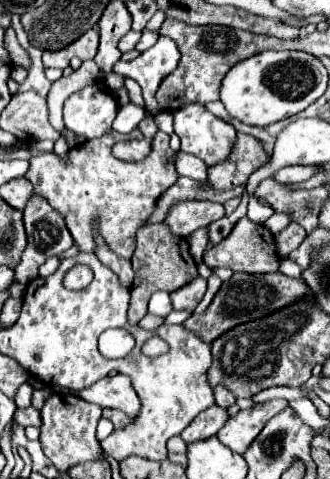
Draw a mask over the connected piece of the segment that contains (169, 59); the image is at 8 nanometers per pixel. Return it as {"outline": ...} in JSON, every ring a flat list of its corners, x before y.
{"outline":[[160,36,158,42,152,48,148,48,146,52,142,52,136,60,132,60,132,62,118,60,112,66,112,70,116,74,128,76,140,84,146,108,152,116,156,116,162,110,160,110,160,104,156,102,154,94,156,94,162,78,168,76,176,68,178,60,180,60,180,52,178,52,176,44,170,38]]}

